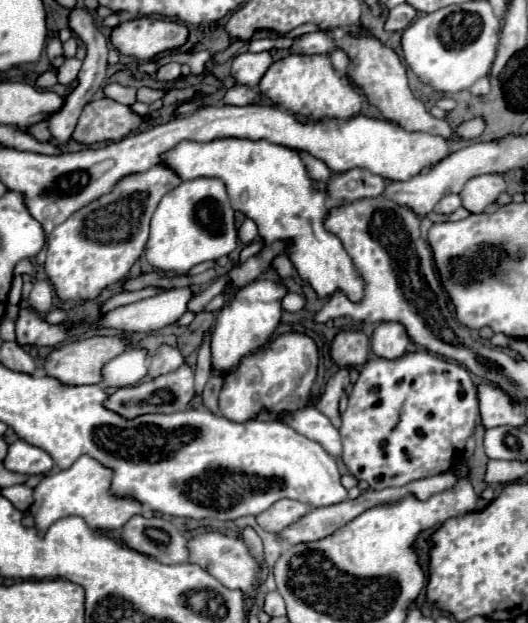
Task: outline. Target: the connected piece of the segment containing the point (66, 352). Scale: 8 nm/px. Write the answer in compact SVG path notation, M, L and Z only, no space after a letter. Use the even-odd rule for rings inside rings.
M113 335L113 337L89 337L89 339L79 339L73 343L67 343L63 347L57 347L49 353L45 371L47 375L57 377L59 381L67 385L89 385L89 383L101 383L101 367L109 363L109 359L121 355L121 351L129 349L129 339L123 335Z

